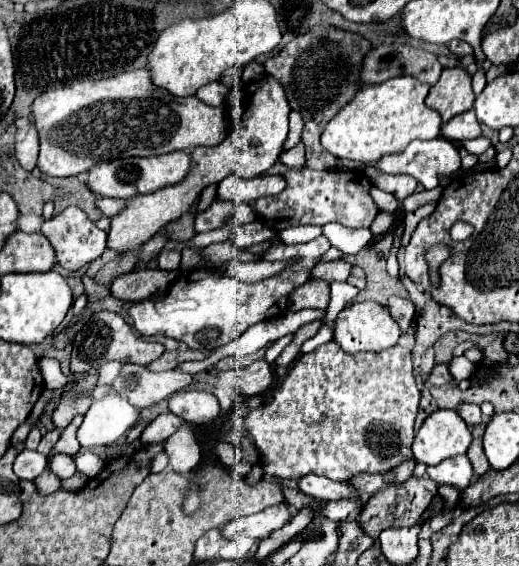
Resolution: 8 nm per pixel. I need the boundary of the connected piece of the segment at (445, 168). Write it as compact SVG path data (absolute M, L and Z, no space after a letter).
M433 138L433 140L415 140L411 142L405 152L399 154L387 154L383 158L379 158L375 164L375 168L389 172L389 174L409 174L415 176L427 190L437 188L443 176L451 176L453 172L457 172L461 168L461 158L459 158L459 148L457 144L449 142L447 138Z

